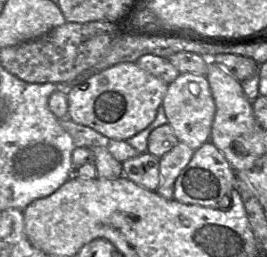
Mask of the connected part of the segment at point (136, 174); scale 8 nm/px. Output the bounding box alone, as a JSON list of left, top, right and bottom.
[123,152,160,191]

